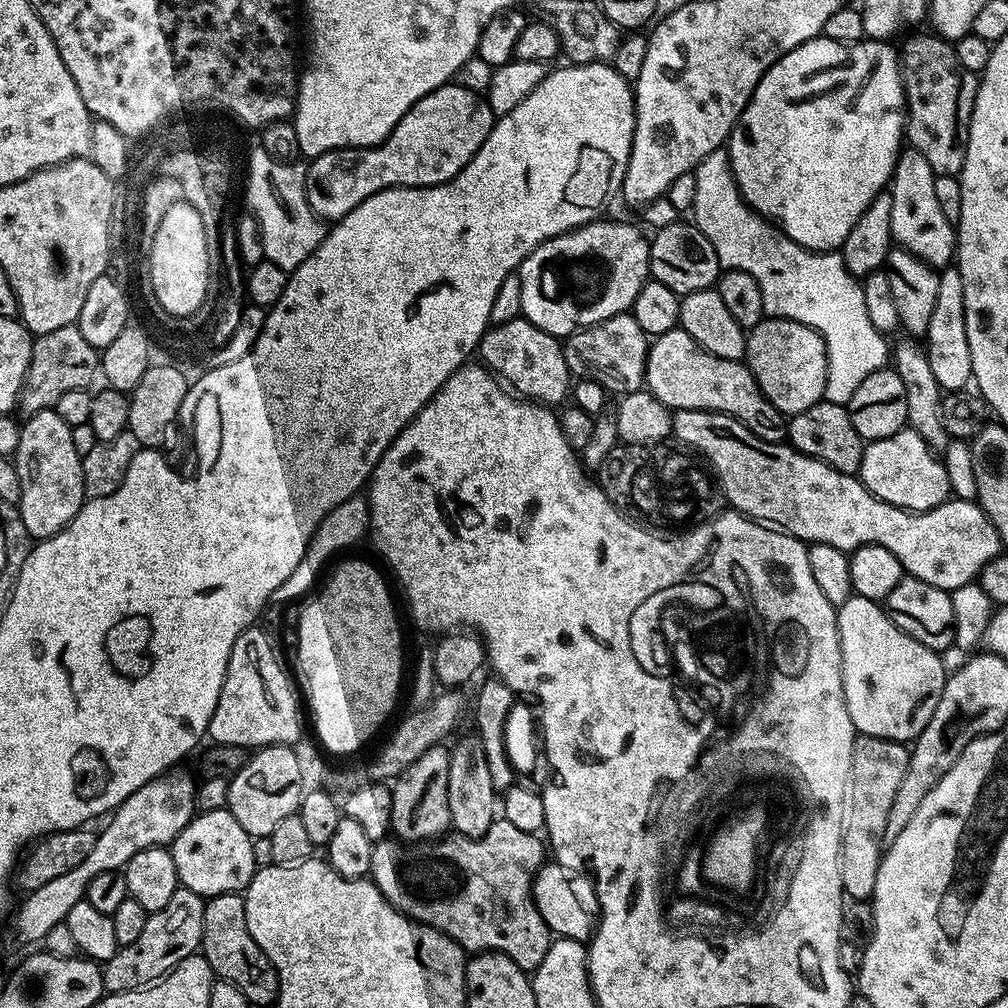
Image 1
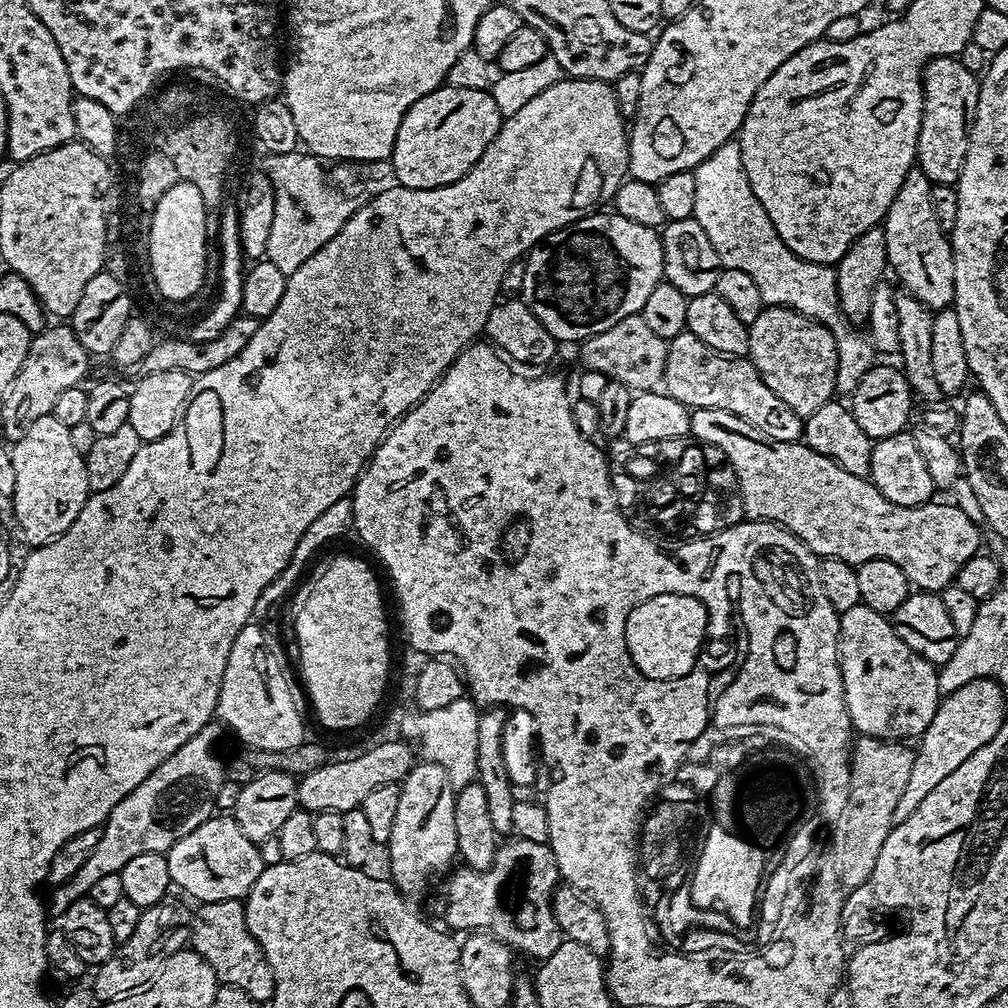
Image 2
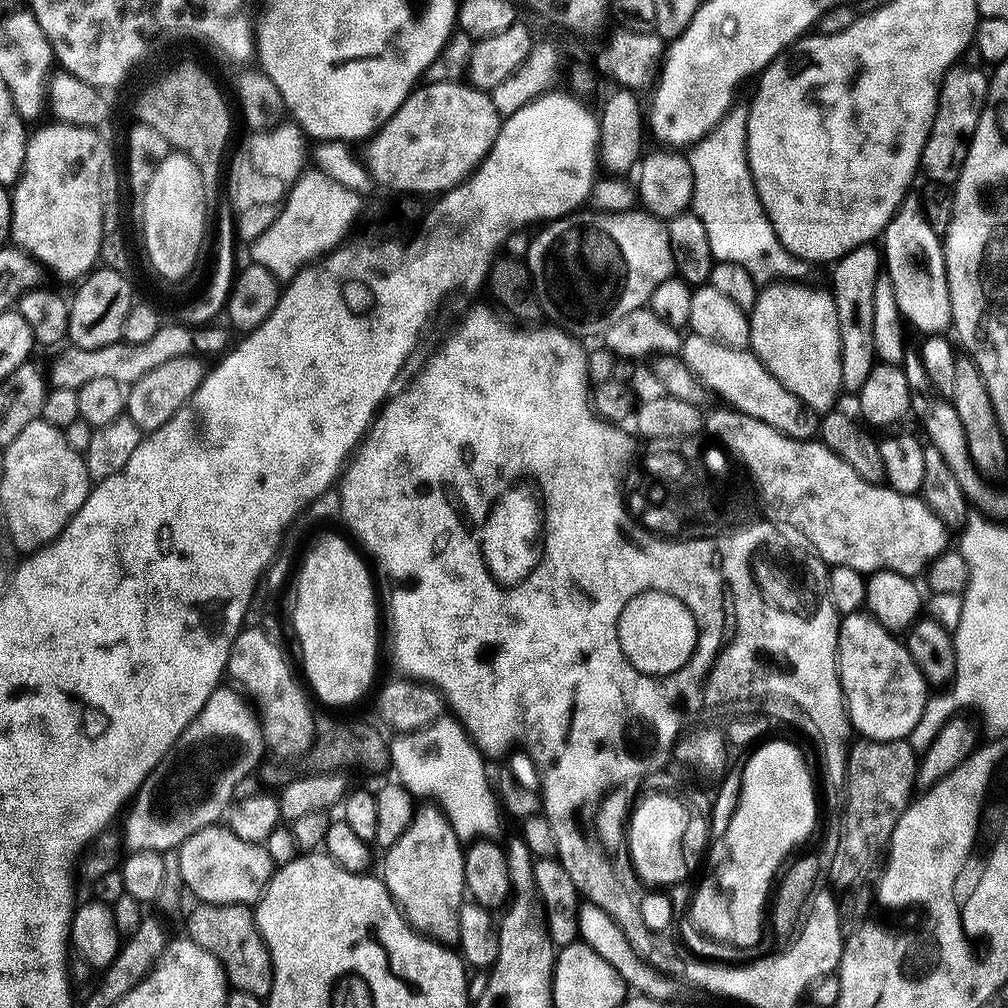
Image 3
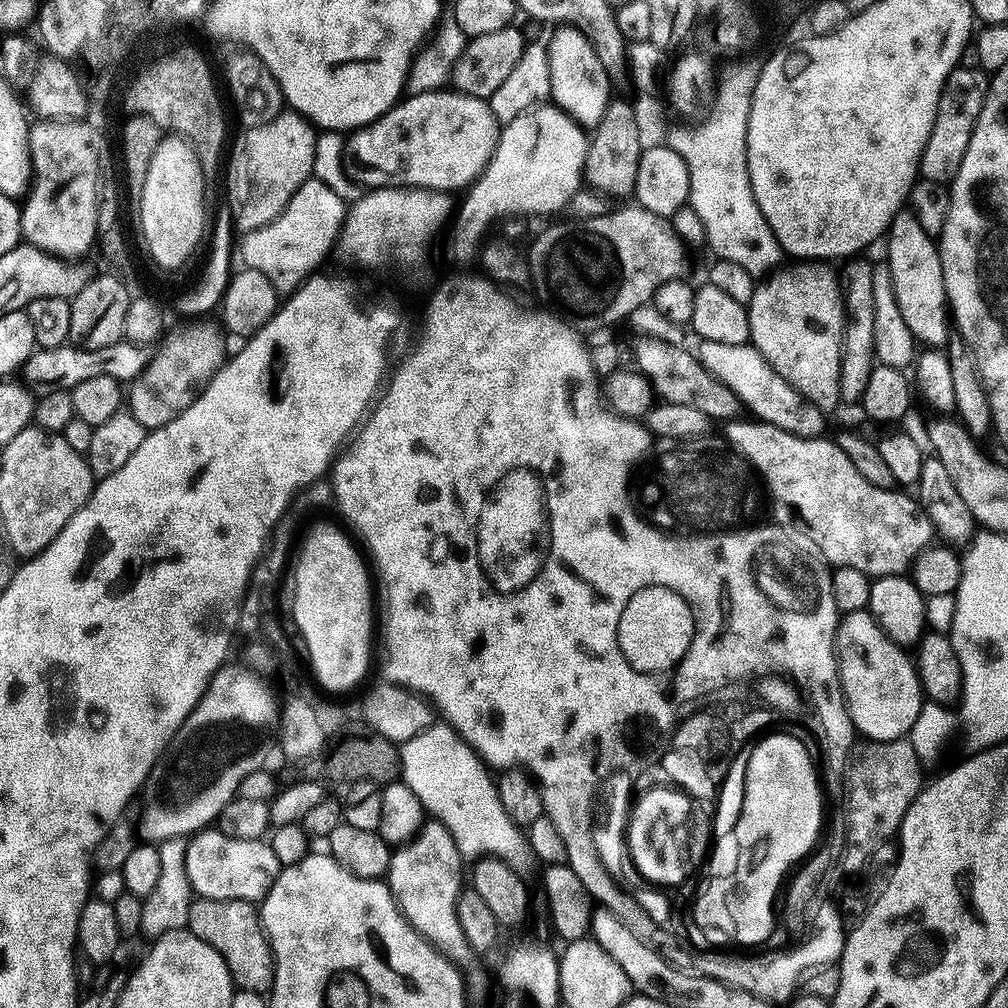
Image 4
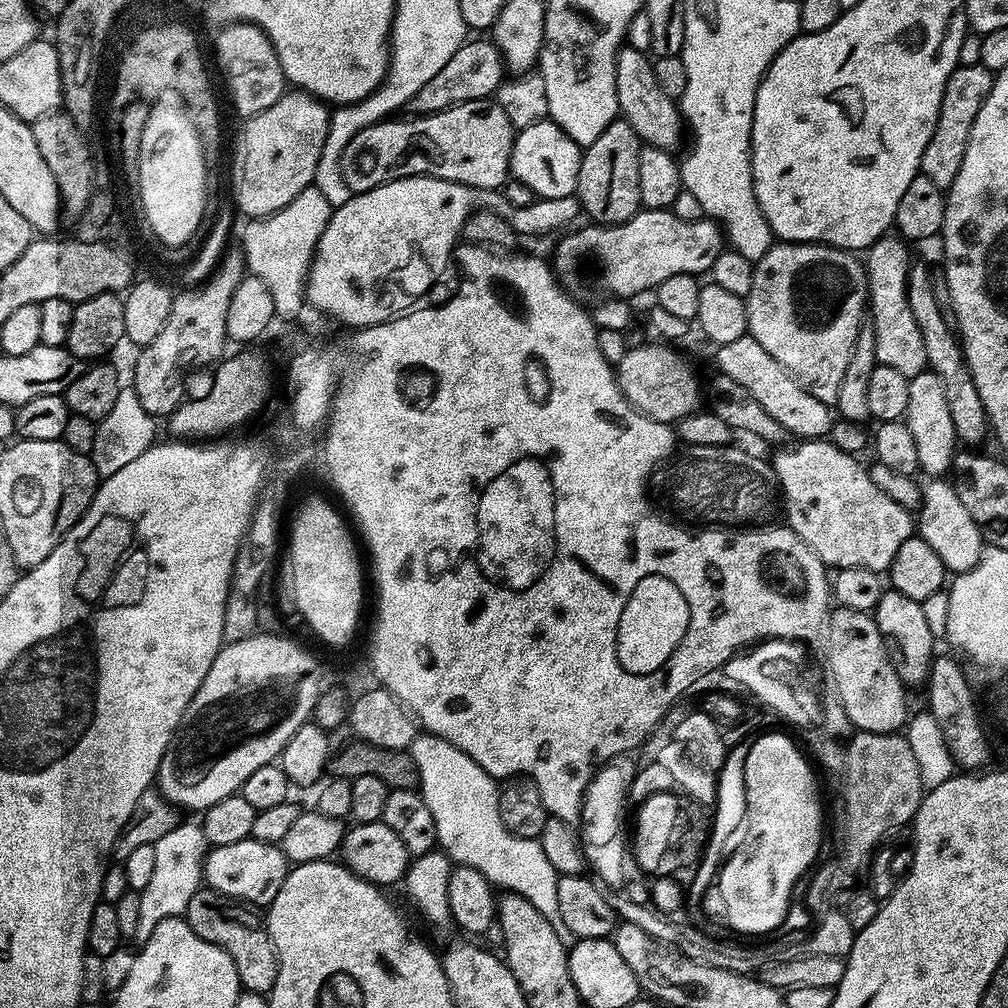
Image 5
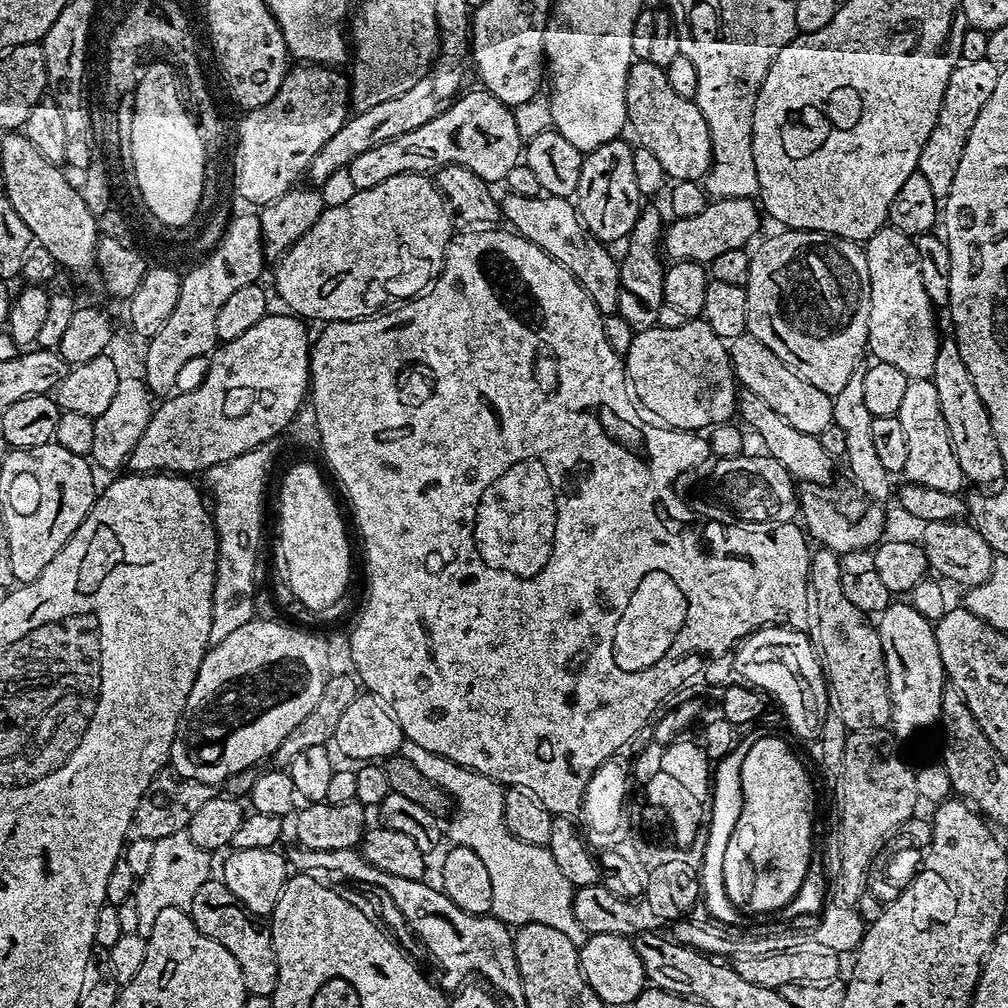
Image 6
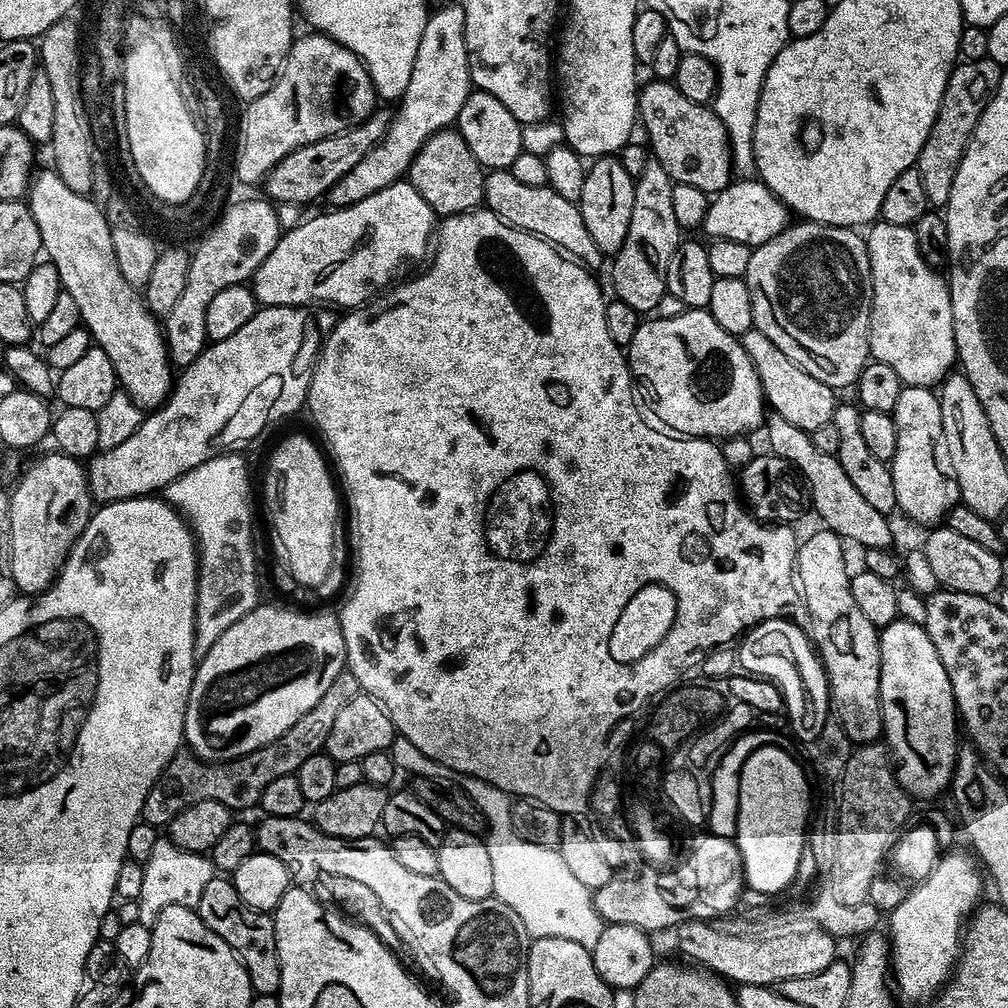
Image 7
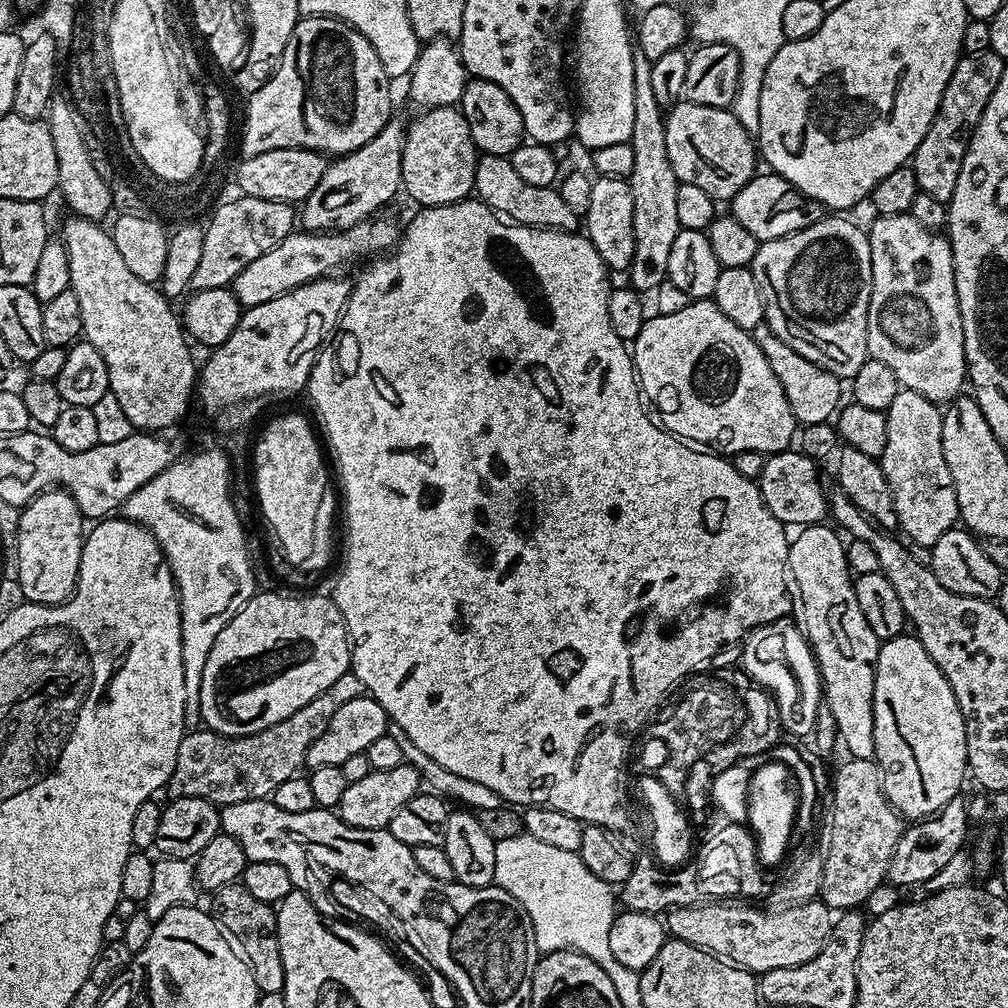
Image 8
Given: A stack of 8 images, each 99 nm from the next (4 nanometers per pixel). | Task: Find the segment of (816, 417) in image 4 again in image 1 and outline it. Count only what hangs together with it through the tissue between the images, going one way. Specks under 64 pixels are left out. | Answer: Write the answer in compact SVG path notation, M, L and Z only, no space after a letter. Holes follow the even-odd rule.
M676 327L666 334L655 337L648 345L648 361L646 362L646 374L644 382L647 391L651 392L658 402L662 402L670 410L706 410L707 412L724 412L736 420L741 420L750 431L758 438L766 442L781 443L788 435L788 420L783 412L779 412L766 397L758 386L754 374L748 369L747 363L739 360L727 360L710 354L686 330Z

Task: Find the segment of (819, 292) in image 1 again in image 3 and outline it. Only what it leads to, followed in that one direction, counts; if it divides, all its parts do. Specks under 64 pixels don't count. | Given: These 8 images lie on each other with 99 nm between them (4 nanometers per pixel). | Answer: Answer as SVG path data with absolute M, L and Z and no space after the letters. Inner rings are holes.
M734 106L714 131L691 145L688 161L694 170L691 211L706 226L713 261L742 266L757 286L804 278L800 276L807 274L809 265L791 256L782 246L756 193L748 165L748 108Z

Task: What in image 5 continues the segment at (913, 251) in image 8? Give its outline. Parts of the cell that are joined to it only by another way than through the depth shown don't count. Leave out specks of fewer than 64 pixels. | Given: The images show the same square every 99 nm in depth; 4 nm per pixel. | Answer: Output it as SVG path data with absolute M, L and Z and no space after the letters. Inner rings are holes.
M885 234L867 249L866 271L868 274L868 299L870 301L870 323L876 335L876 362L894 366L901 374L917 376L928 368L926 346L922 342L922 330L910 310L908 301L909 245L903 239Z

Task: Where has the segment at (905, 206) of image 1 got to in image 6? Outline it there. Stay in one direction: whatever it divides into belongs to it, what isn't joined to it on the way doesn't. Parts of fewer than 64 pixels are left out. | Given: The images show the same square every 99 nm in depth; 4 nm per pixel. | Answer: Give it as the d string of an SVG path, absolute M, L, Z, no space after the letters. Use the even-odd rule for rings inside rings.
M955 338L941 339L931 380L934 390L938 390L942 418L946 418L946 430L950 430L950 442L954 446L958 466L962 466L965 481L972 483L973 480L976 486L992 486L1003 481L1006 466L1002 462L1002 450L998 450L998 438L994 438L994 430L990 426L990 414L986 414L986 406L982 406L982 398L978 398L974 378L970 378L970 370L966 370L966 361L962 359L962 350L958 350Z

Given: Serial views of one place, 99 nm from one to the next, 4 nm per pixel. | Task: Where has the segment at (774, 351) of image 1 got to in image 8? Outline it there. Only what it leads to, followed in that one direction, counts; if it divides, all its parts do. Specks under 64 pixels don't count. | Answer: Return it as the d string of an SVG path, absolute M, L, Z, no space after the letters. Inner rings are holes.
M828 214L824 219L814 222L814 226L806 226L806 230L798 230L794 234L786 234L782 238L763 241L759 250L754 254L750 267L754 278L758 278L758 286L762 290L764 319L770 331L778 338L782 338L782 342L786 342L786 346L790 346L790 350L798 350L798 354L802 354L802 358L822 366L822 370L841 378L851 378L854 374L858 374L864 361L869 359L868 311L870 310L870 294L872 293L872 255L870 254L867 231L863 227L860 229L854 221L843 220L840 216L843 215Z

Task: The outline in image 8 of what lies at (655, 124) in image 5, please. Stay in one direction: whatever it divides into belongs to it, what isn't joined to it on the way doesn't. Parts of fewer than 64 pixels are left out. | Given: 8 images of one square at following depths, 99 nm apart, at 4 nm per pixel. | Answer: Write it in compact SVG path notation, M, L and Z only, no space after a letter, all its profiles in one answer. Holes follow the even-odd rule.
M684 98L667 109L664 129L666 130L666 154L670 154L670 166L674 166L676 179L681 184L699 186L717 202L732 201L738 194L738 190L742 190L742 186L746 186L746 182L750 182L752 177L757 175L758 148L754 143L753 133L747 132L742 122L738 122L736 115L729 109L702 106Z

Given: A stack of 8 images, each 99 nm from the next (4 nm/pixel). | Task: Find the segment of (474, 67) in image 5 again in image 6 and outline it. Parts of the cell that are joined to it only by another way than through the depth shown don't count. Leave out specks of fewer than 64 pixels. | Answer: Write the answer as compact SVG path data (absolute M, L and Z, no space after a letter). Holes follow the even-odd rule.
M438 68L425 71L418 82L414 82L414 86L410 86L410 90L405 90L403 94L397 94L386 102L378 102L378 106L370 106L370 110L349 115L338 134L334 134L334 138L330 138L330 142L326 142L326 146L322 146L319 154L308 163L307 179L312 179L309 181L316 186L324 184L330 174L347 168L350 162L354 162L362 150L382 146L382 142L390 142L402 134L411 134L418 130L418 126L426 126L426 122L438 118L438 114L445 112L452 101L461 95L460 83L464 80L463 74L456 68Z

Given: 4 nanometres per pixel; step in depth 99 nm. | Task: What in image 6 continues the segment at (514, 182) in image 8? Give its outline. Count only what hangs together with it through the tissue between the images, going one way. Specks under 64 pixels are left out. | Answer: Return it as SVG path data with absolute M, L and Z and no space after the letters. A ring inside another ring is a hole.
M508 194L499 201L500 211L505 221L509 220L511 227L534 242L554 262L566 266L570 274L590 294L594 306L598 306L601 314L612 314L617 311L619 300L620 265L617 257L611 256L609 249L601 241L588 235L580 216L576 213L575 203L567 196L523 196L522 194Z

